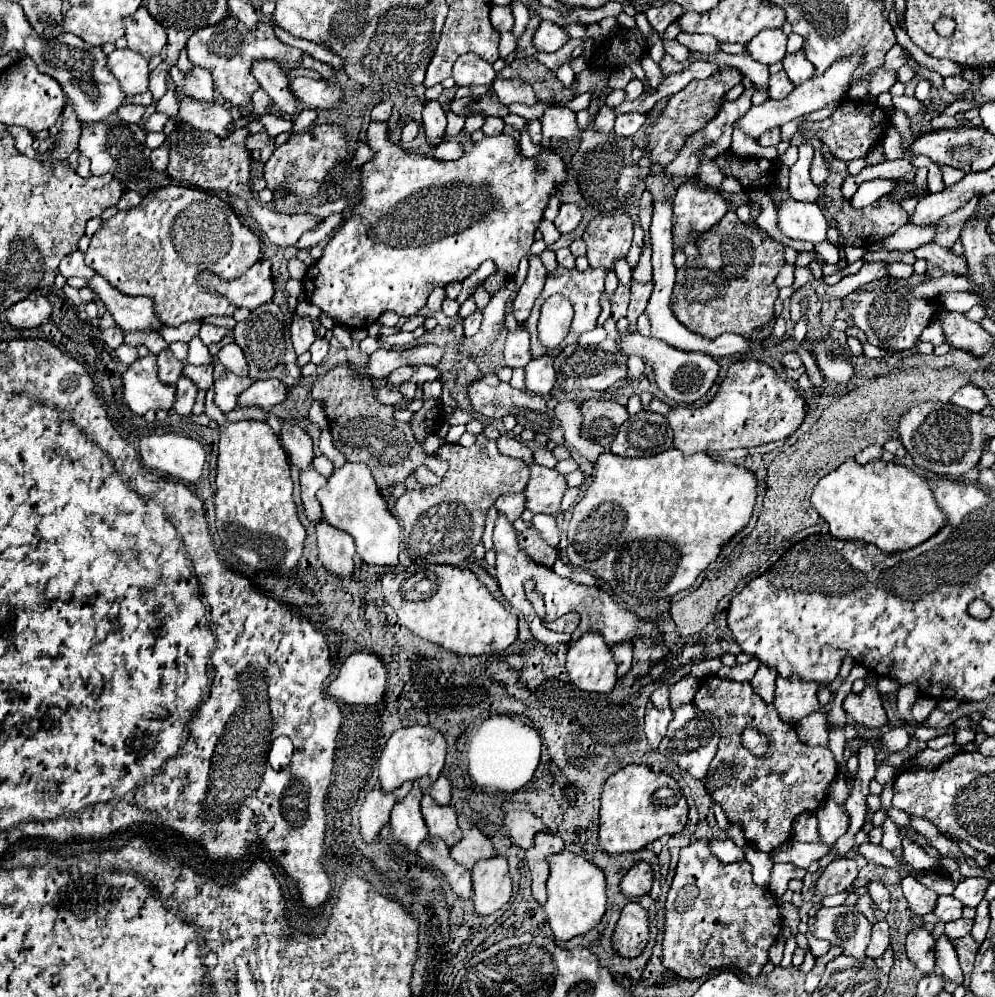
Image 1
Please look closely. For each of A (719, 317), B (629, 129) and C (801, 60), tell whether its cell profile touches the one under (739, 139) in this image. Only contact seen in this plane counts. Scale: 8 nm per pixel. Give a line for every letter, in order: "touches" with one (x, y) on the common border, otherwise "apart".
A: apart
B: apart
C: apart

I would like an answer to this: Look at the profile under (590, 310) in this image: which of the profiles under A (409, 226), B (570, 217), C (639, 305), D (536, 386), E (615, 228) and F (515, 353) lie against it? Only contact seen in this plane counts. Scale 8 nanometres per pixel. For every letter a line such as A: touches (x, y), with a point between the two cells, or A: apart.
A: touches (536, 298)
B: apart
C: apart
D: touches (543, 355)
E: touches (598, 267)
F: touches (529, 340)

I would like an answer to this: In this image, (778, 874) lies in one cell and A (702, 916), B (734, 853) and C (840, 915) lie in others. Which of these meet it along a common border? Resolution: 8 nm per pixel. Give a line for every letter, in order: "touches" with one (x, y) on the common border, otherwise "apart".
A: touches (772, 893)
B: apart
C: apart

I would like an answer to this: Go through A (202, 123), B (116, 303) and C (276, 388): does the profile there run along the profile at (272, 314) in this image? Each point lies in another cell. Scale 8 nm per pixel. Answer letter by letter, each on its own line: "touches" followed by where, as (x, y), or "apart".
A: apart
B: apart
C: touches (276, 379)

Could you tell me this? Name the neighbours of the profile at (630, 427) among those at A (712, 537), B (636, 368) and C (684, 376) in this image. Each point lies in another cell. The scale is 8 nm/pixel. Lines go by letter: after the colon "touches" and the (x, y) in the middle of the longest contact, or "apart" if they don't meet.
A: touches (639, 456)
B: apart
C: apart

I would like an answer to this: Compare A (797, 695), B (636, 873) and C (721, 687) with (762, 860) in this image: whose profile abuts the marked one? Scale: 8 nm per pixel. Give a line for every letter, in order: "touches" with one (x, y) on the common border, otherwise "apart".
A: apart
B: apart
C: touches (758, 848)

